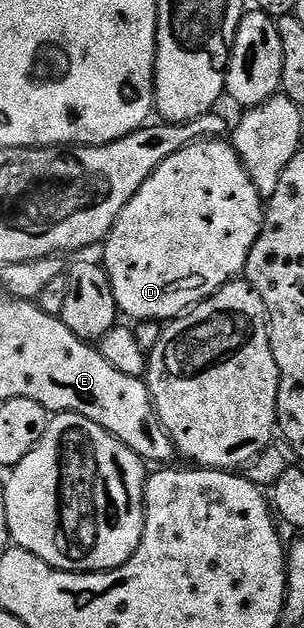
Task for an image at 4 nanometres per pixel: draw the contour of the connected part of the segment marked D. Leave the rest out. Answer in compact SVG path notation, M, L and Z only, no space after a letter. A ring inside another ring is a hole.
M202 140L192 142L190 146L184 146L175 156L167 156L159 168L155 168L153 175L143 183L139 192L131 196L131 200L119 212L111 232L105 237L103 249L105 249L105 259L103 265L107 276L111 280L111 292L115 292L115 304L122 315L125 314L134 323L139 322L159 322L168 323L170 320L184 314L185 311L197 306L204 298L210 298L219 288L223 288L228 282L234 281L238 276L244 275L247 256L255 244L255 240L261 231L263 221L263 199L261 193L251 184L251 176L247 176L241 158L233 149L232 145L225 140Z

